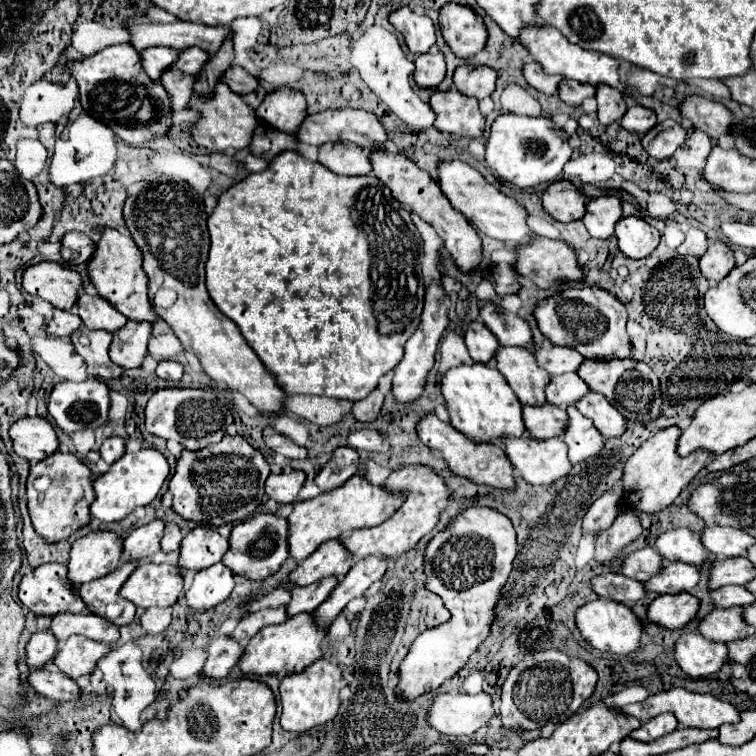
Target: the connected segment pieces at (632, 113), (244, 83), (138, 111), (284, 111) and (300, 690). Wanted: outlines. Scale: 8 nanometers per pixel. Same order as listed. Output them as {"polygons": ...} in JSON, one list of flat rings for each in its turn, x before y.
{"polygons":[[[634,105,626,111,626,115,622,117,620,125,628,131,642,131,646,133,648,129,652,129,656,125,656,113,652,109,646,109,642,105]],[[232,65,228,71,224,71,220,81,226,83,232,91,236,91,240,95,250,93,258,87,258,79,254,75,250,75,246,69,242,69,240,65]],[[110,45,86,59,72,59,66,63,66,73,76,79,80,103,86,113,108,125,122,141,142,145,170,129,172,113,168,93,160,83,150,81,144,71,140,71,140,53,132,45]],[[280,87,264,97,256,109,256,117,278,131,294,133,294,129,306,117,306,99,292,87]],[[326,659,312,663,300,673,290,673,280,681,280,697,282,697,282,715,280,725,286,731,302,733,316,725,324,725,326,721,334,719,340,707,340,691,346,687,346,679,342,669]]]}

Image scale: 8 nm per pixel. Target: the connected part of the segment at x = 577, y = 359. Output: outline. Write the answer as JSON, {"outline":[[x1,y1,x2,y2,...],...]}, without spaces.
{"outline":[[550,345,550,347,536,347,534,349,536,361,540,367,544,367,550,375,562,375,568,371,576,371,580,367,580,363,584,361,584,357,568,347,558,347,558,345]]}

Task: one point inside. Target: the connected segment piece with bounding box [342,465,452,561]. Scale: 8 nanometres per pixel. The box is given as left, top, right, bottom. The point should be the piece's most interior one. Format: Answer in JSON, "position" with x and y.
{"position":[426,489]}

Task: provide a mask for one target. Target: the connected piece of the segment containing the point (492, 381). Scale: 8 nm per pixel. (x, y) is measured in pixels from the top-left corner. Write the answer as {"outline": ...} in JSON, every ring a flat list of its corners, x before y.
{"outline":[[462,363,448,369,440,379,440,389,446,399,446,409,454,429,464,433,476,443,494,441,502,437,520,437,526,427,522,423,522,405,512,395,504,375,488,363]]}

